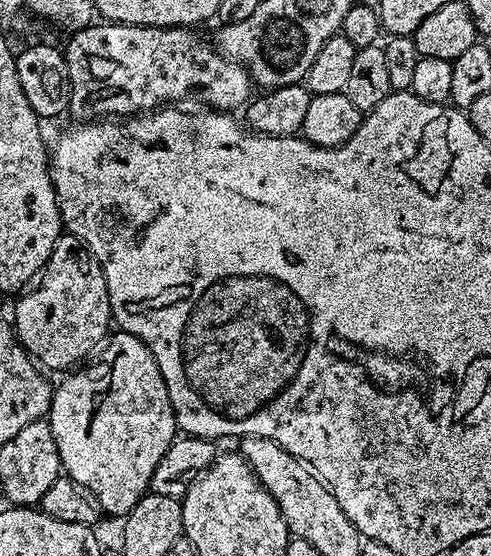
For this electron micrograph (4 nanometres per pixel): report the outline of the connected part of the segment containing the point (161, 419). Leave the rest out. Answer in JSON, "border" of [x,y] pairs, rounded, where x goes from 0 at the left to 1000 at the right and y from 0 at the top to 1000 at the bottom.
{"border":[[[238,594],[218,604],[202,638],[204,646],[189,644],[185,649],[157,658],[153,665],[124,680],[132,682],[122,691],[118,687],[112,691],[106,725],[98,732],[94,752],[102,772],[110,779],[110,793],[118,800],[118,822],[122,824],[128,853],[136,860],[149,862],[161,876],[169,876],[210,924],[214,919],[220,926],[251,930],[259,926],[265,915],[273,915],[273,908],[281,908],[281,901],[289,892],[303,888],[314,844],[322,844],[322,829],[330,829],[330,822],[338,822],[338,808],[346,808],[352,790],[360,788],[363,770],[354,750],[354,736],[346,728],[346,707],[338,707],[338,685],[330,685],[330,664],[322,664],[322,649],[314,649],[314,635],[305,635],[305,628],[281,604]]]}

